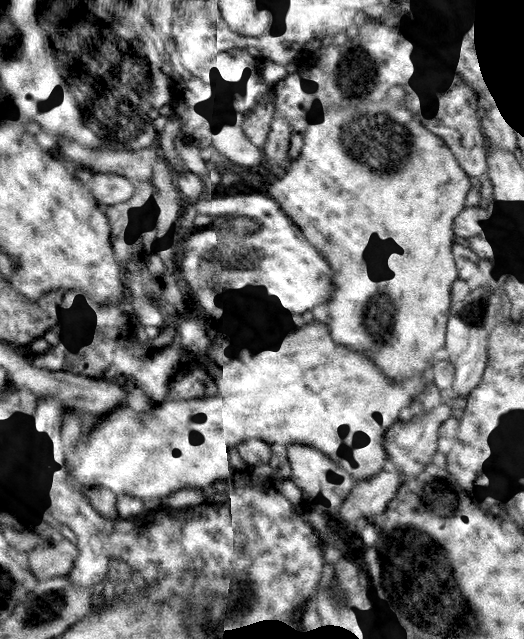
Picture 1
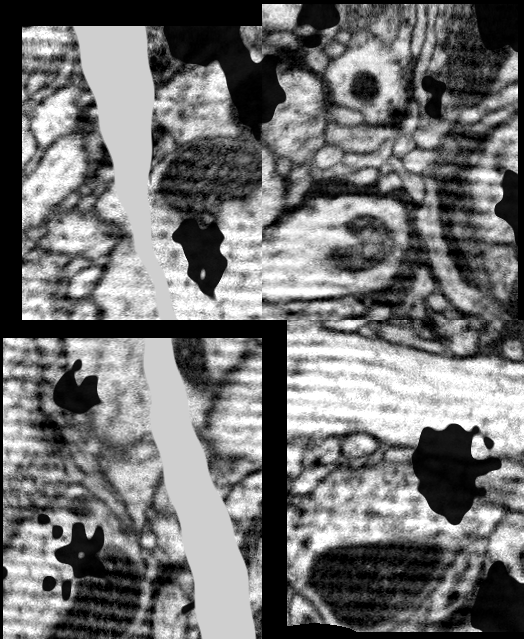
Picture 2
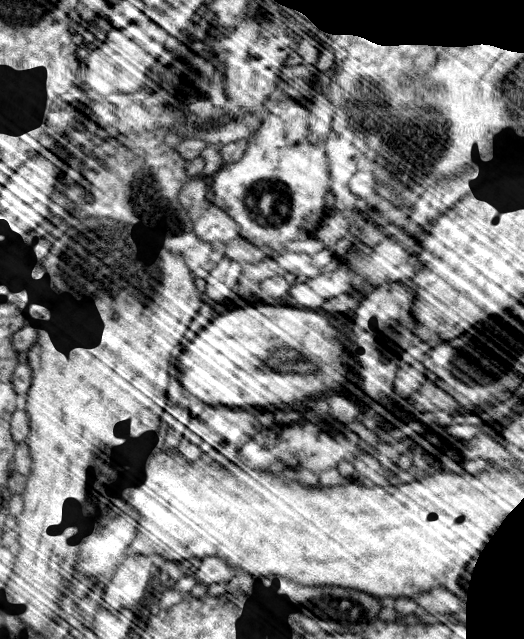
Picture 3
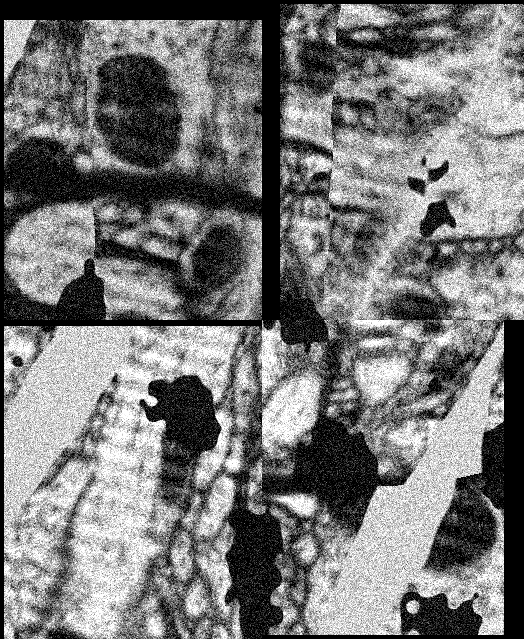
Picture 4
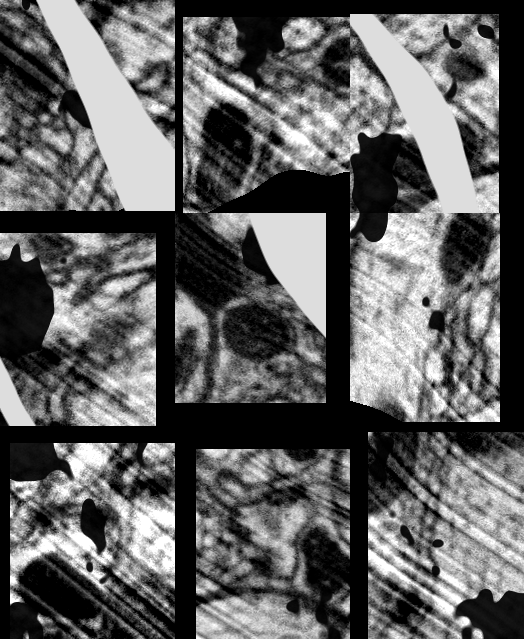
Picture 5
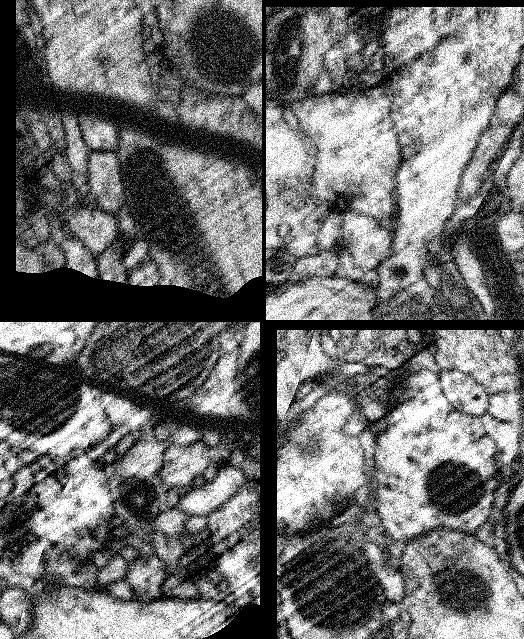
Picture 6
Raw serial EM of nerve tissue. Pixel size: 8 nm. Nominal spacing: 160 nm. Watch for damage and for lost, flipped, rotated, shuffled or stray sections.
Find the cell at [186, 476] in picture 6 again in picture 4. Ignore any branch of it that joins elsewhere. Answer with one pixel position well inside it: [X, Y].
[313, 166]

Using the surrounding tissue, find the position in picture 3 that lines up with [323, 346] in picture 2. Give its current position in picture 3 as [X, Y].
[180, 461]

